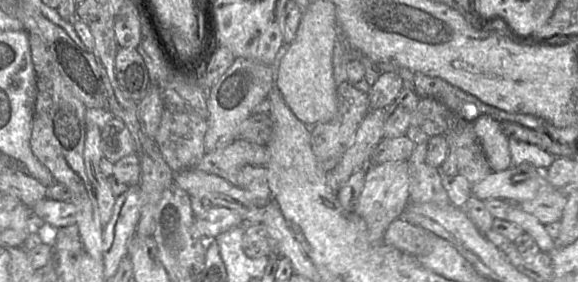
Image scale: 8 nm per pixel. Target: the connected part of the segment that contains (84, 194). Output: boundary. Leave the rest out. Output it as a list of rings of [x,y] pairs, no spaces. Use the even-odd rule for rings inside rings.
[[[46,17],[35,19],[37,26],[24,29],[28,35],[32,62],[37,81],[37,96],[32,119],[30,145],[33,154],[71,194],[70,201],[77,208],[76,226],[79,231],[83,250],[96,260],[103,259],[103,230],[95,197],[86,174],[83,150],[86,137],[85,112],[87,108],[109,109],[107,92],[101,79],[100,70],[93,53],[80,49],[66,32]]]

